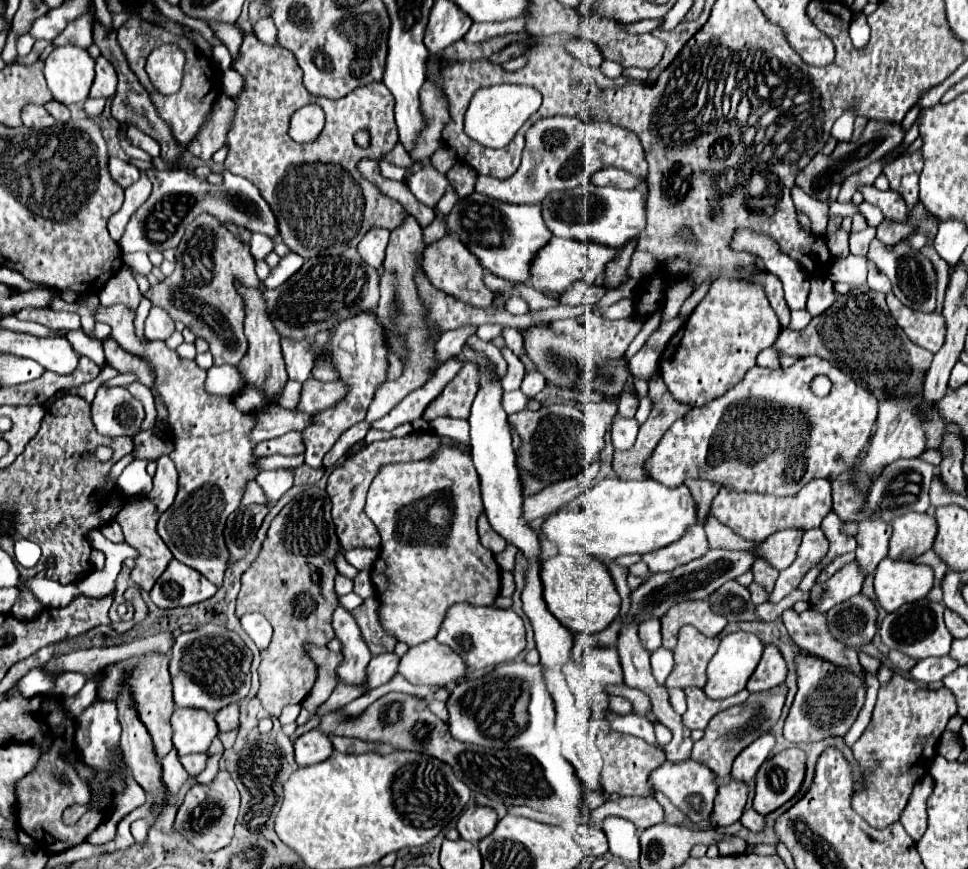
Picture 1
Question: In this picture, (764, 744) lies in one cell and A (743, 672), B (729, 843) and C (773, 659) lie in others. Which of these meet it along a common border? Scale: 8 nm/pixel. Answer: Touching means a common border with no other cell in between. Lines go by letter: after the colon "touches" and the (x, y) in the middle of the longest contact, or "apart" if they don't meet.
A: apart
B: apart
C: apart

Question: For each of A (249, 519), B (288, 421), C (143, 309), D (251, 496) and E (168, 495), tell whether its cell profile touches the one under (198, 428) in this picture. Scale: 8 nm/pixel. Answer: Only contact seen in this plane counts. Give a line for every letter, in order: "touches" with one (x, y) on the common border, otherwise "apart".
A: touches (223, 536)
B: touches (251, 430)
C: touches (135, 328)
D: touches (243, 490)
E: touches (177, 482)

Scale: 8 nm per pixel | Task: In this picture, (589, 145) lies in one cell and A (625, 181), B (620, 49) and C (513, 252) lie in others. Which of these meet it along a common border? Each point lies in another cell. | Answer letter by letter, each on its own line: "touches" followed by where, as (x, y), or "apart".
A: touches (620, 168)
B: apart
C: touches (504, 201)

